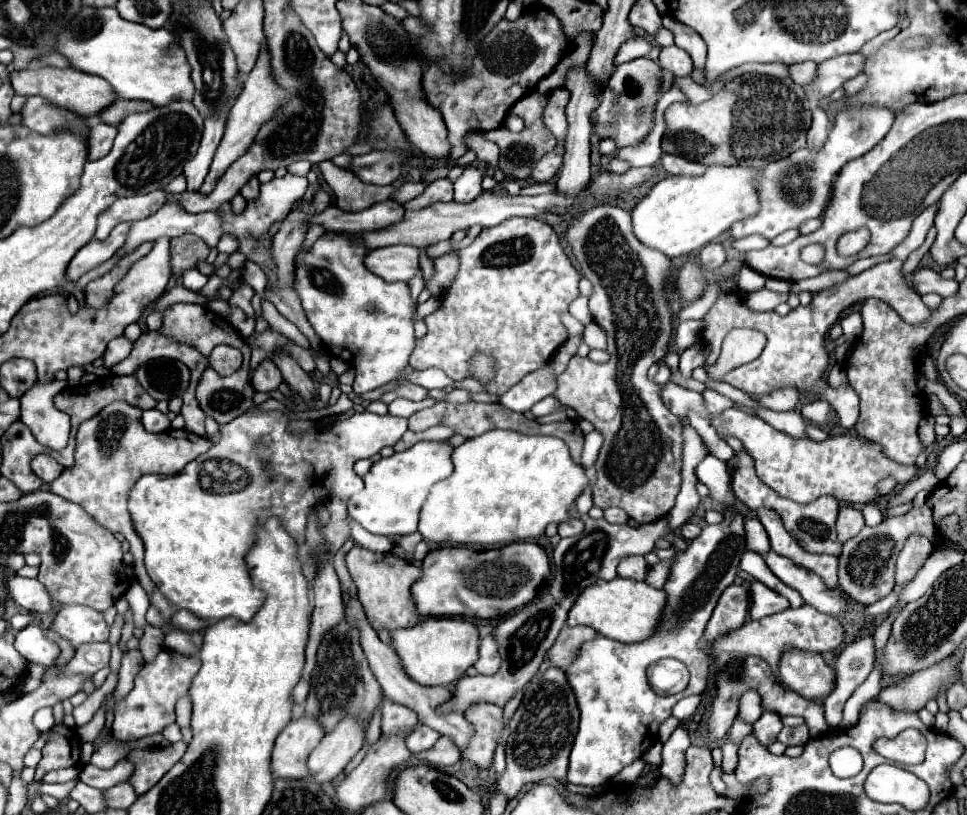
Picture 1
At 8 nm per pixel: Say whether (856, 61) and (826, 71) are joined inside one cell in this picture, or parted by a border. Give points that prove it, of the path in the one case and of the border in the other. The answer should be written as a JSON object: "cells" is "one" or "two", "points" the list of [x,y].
{"cells":"one","points":[[854,70]]}

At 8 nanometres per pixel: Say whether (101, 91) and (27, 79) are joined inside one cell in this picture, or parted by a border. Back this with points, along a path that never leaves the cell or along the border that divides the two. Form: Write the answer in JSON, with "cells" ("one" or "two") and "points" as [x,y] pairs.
{"cells":"one","points":[[70,86]]}

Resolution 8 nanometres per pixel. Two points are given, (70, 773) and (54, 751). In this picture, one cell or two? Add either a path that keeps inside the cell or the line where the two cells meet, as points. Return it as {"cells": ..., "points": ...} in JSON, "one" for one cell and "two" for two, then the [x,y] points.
{"cells":"two","points":[[43,782],[45,774],[48,774],[51,770],[79,767]]}

